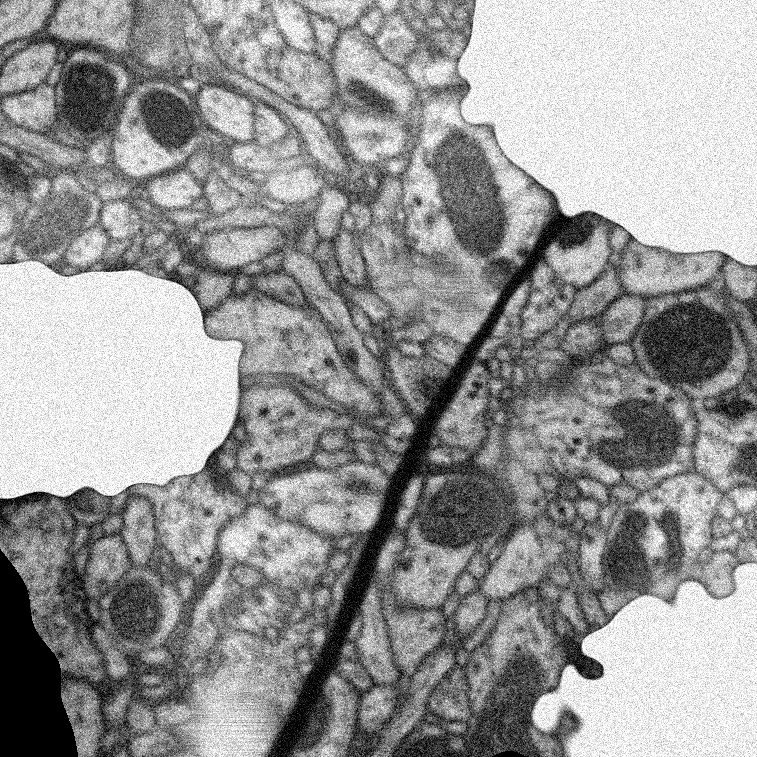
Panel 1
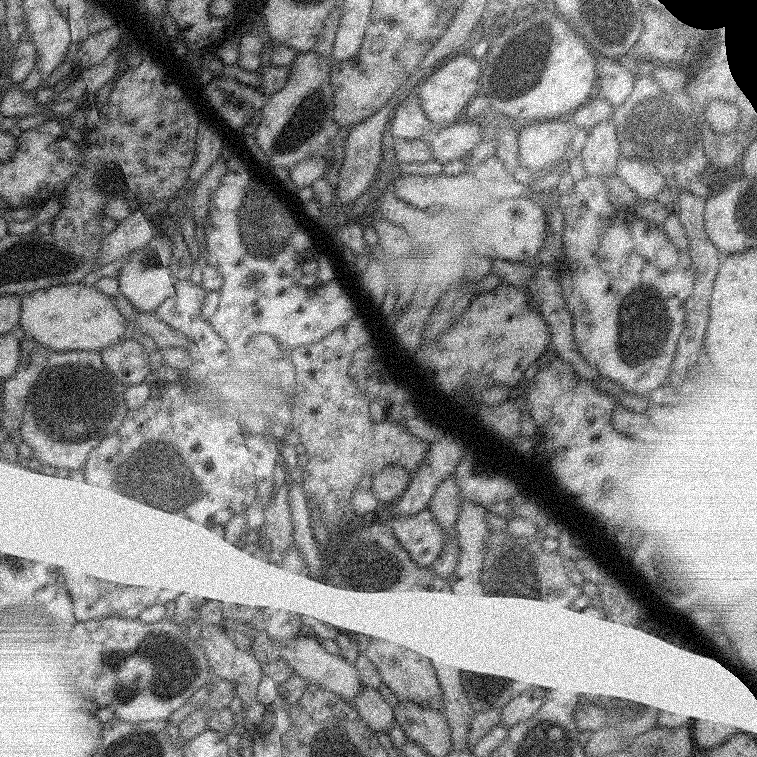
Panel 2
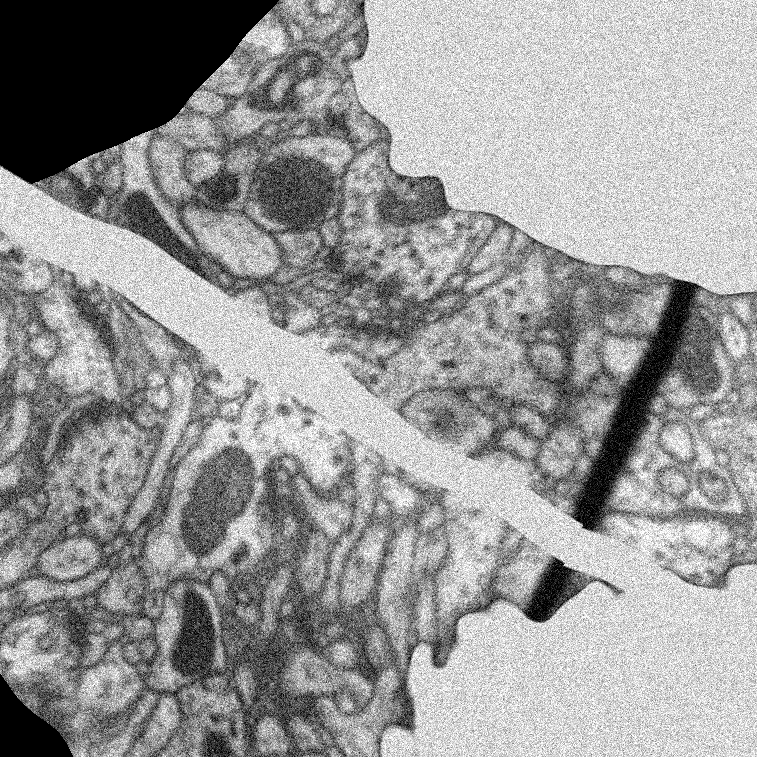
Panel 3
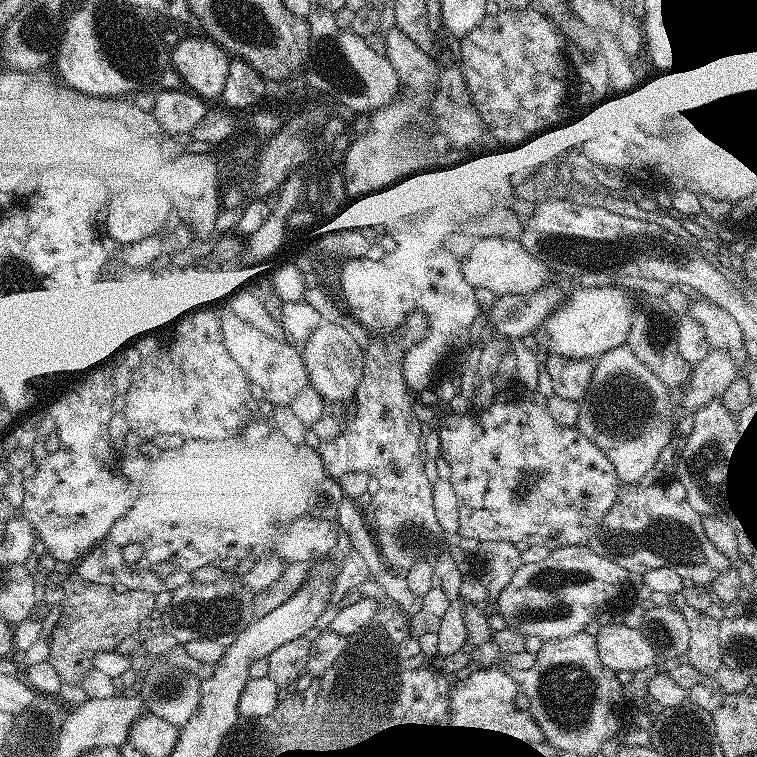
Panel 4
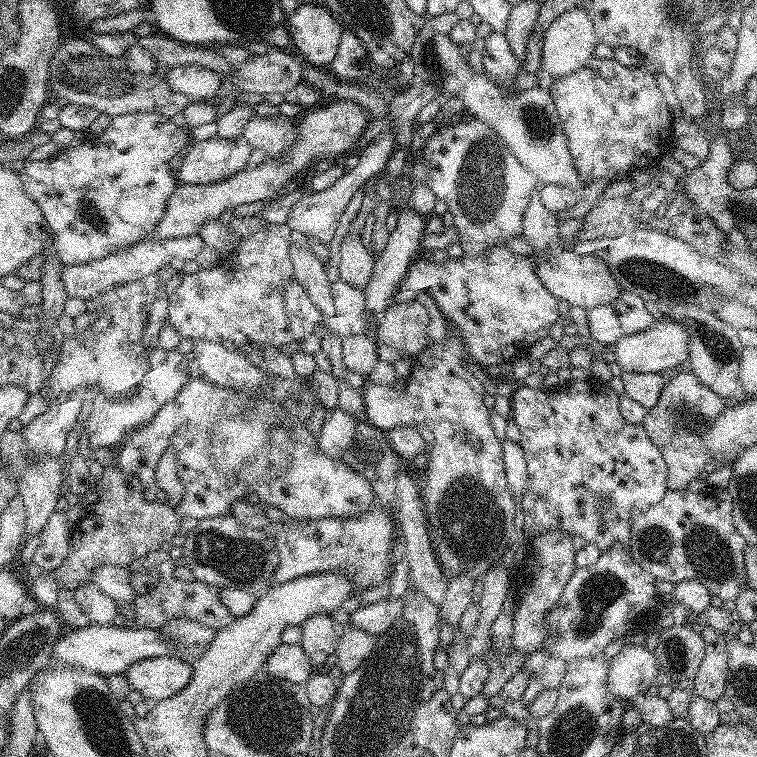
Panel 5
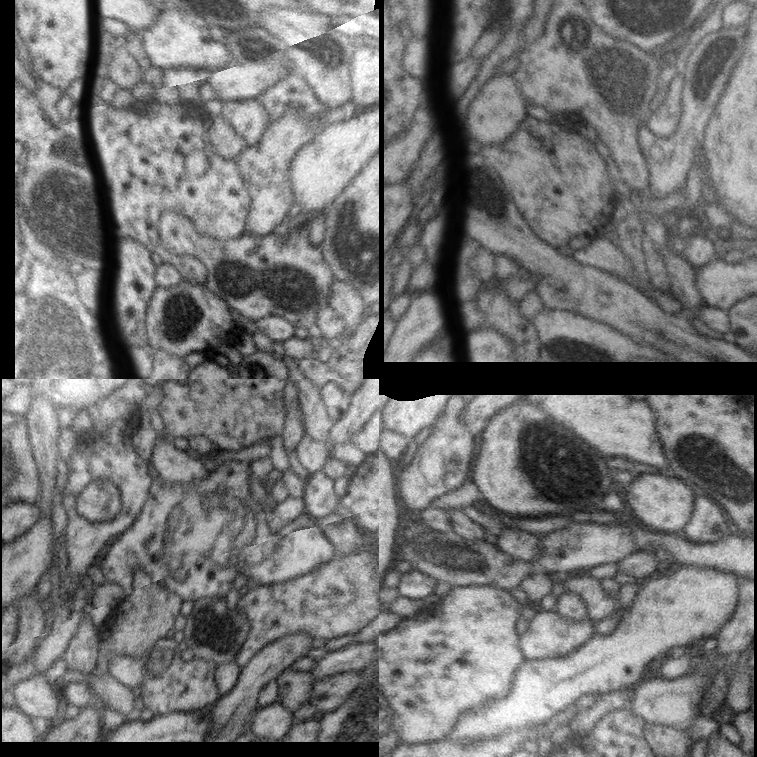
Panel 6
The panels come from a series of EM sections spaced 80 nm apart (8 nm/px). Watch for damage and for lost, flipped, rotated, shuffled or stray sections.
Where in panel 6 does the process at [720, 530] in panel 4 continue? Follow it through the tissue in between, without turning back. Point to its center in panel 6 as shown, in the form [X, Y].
[343, 299]

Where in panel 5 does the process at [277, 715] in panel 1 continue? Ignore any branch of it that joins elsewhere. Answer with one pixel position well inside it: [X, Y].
[120, 527]

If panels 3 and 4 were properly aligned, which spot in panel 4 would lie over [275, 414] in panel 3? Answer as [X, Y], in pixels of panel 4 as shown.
[429, 279]

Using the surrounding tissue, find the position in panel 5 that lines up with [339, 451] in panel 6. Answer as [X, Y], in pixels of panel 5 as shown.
[387, 349]

